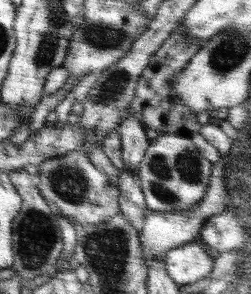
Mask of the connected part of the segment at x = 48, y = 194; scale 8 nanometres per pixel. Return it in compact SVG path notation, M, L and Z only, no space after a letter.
M77 150L65 156L43 160L39 164L37 189L53 214L61 214L72 222L94 227L119 213L119 186L99 172L88 156Z

